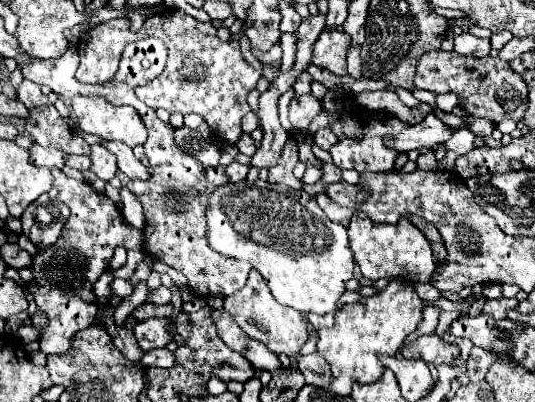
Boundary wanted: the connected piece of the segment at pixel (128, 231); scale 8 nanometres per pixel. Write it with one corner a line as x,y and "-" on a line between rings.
52,169
52,175
58,189
58,201
68,205
72,211
58,243
42,249
42,253
34,257
32,265
34,281
30,283
30,291
34,293
38,307
48,315
48,327
40,329
38,339
40,349
46,355
66,353
74,335
96,321
98,301
92,293
92,283
108,269
114,249
142,247
142,231
124,219
118,203
106,193
100,193
90,183
72,179
58,169

